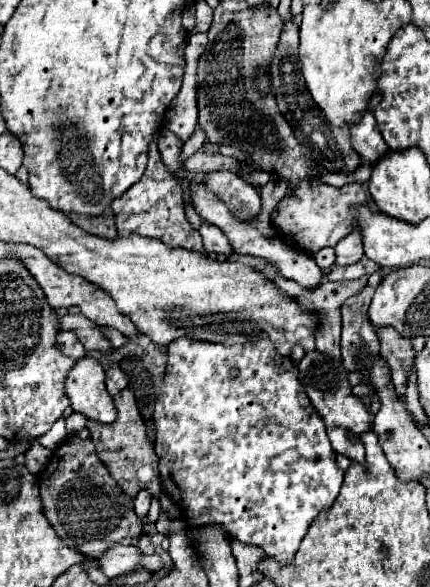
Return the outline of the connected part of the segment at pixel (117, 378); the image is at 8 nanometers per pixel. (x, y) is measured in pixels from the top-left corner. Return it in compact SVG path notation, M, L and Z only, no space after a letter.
M113 364L111 368L107 368L107 390L111 396L115 396L119 390L123 390L127 386L127 376L125 372Z

